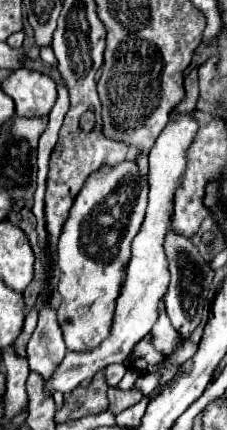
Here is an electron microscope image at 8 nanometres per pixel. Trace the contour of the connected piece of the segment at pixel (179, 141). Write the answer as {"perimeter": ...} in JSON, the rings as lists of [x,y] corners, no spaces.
{"perimeter":[[[179,116],[175,122],[169,122],[165,130],[155,140],[155,146],[149,152],[149,206],[147,216],[143,220],[143,226],[139,234],[133,240],[131,248],[131,262],[127,268],[127,280],[123,284],[121,296],[117,298],[113,326],[109,338],[101,342],[91,352],[67,352],[61,366],[43,380],[43,392],[45,396],[53,396],[55,390],[71,392],[75,386],[79,386],[85,380],[91,380],[97,370],[105,370],[109,364],[125,364],[135,346],[149,334],[151,326],[157,320],[157,302],[165,294],[165,286],[169,284],[169,270],[165,264],[165,252],[163,252],[163,236],[167,230],[167,222],[171,218],[173,208],[173,190],[177,188],[177,182],[185,170],[185,152],[189,148],[189,142],[193,140],[193,134],[197,132],[197,122],[193,122],[193,116]]]}

